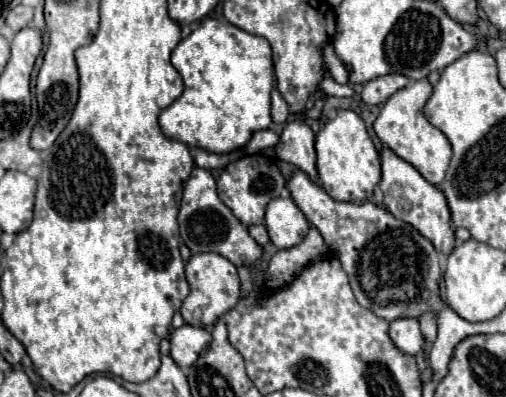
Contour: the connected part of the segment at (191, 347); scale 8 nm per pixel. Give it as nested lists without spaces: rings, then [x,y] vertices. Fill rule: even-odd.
[[[182,325],[170,333],[170,357],[184,369],[190,367],[202,351],[208,349],[208,343],[212,341],[212,335],[204,327],[192,327]]]

